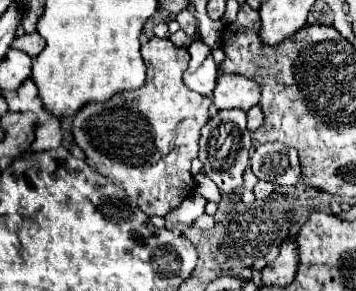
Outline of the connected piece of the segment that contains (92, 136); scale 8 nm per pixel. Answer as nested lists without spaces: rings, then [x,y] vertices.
[[[152,37],[142,45],[142,57],[148,67],[146,85],[136,91],[126,91],[114,95],[108,103],[88,103],[80,109],[72,121],[72,135],[76,145],[86,153],[94,163],[94,169],[110,179],[114,185],[122,187],[126,195],[148,215],[164,217],[172,207],[176,207],[186,195],[194,193],[194,179],[190,173],[190,161],[198,157],[198,139],[200,129],[208,123],[208,107],[212,105],[210,97],[190,91],[182,83],[182,73],[188,67],[188,49],[176,47],[170,39]]]

